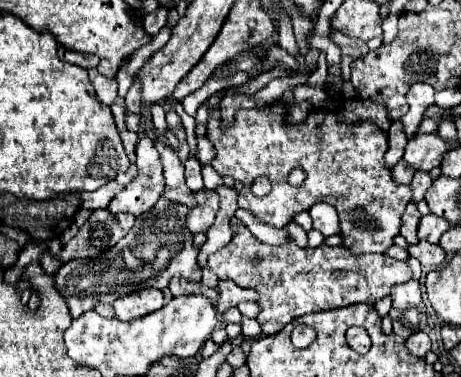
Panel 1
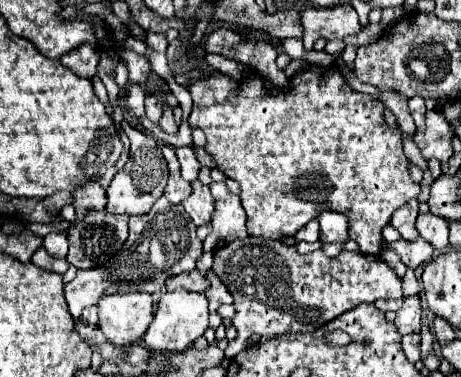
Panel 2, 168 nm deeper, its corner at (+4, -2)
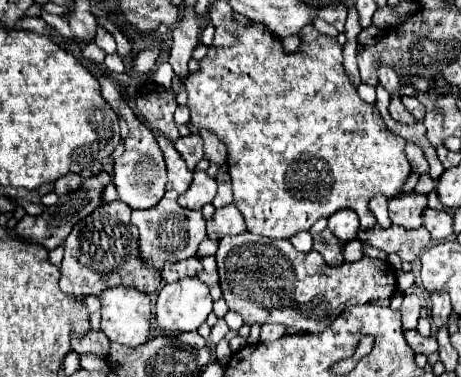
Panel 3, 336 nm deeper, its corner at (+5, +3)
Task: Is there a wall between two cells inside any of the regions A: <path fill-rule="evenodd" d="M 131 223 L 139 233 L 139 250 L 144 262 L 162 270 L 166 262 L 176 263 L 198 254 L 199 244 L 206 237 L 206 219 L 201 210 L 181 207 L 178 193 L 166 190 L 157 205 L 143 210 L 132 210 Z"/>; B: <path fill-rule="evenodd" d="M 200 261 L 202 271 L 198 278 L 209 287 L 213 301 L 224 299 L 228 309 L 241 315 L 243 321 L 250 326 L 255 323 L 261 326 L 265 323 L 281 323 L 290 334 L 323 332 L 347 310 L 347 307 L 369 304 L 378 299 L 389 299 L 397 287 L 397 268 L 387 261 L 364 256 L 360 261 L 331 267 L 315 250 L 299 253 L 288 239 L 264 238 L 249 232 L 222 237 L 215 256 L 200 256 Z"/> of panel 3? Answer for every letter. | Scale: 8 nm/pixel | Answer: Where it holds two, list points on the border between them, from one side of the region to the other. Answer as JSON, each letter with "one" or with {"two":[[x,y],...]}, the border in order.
{"A":"one","B":{"two":[[215,256],[219,277],[222,298]]}}

